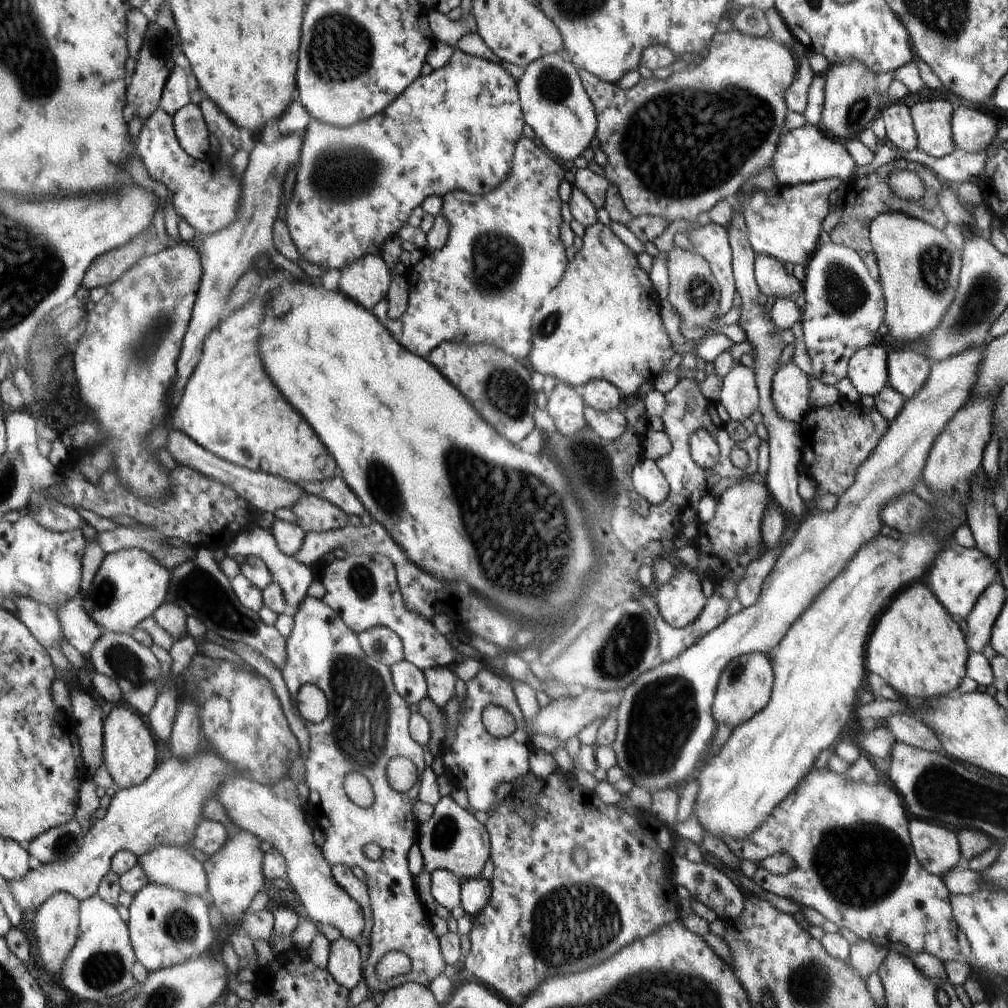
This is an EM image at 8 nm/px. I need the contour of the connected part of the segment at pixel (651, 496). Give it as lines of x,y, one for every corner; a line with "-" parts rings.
641,458
631,472
635,491
651,505
659,505
670,494
669,484
652,459

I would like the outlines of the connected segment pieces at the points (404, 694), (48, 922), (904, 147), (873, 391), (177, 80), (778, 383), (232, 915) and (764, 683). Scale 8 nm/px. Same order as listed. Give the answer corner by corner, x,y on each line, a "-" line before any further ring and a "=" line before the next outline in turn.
406,659
389,667
398,694
410,705
427,696
427,682
423,671
=
64,891
57,892
37,908
34,918
35,942
40,949
39,959
42,960
44,968
57,978
61,975
63,964
79,936
79,903
74,895
=
892,102
881,114
886,123
888,140
900,150
910,152
919,147
916,130
910,114
910,108
898,102
=
872,344
855,352
849,360
847,376
862,396
879,395
889,385
888,352
=
175,65
162,91
159,108
170,116
174,116
178,110
190,104
186,75
186,70
=
793,360
779,366
772,381
772,400
777,413
797,425
811,409
809,379
=
238,829
231,835
228,834
220,850
216,854
207,857
203,863
203,869
207,876
209,898
222,912
230,927
244,911
248,910
248,906
252,904
252,898
258,892
269,887
268,880
266,880
263,873
264,854
260,848
261,842
251,832
=
755,652
733,658
719,676
711,706
711,713
717,726
726,724
734,730
760,712
770,700
773,680
773,666
766,653

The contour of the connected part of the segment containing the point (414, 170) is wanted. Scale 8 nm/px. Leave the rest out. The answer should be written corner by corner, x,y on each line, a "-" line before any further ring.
456,48
446,66
433,71
427,76
420,75
406,90
391,102
382,112
376,113
373,117
362,119
362,122
349,127
335,127
318,119
306,127
302,134
303,141
300,147
300,158
297,164
297,174
294,182
292,197
288,199
286,218
284,222
290,233
294,246
307,260
325,270
339,270
349,264
358,261
366,255
380,255
383,244
392,237
396,237
399,228
409,222
411,212
416,207
421,207
425,198
432,195
444,196
447,192
463,190
473,195
485,195
494,190
502,181
505,181
512,168
513,154
516,150
516,143
522,137
522,128
525,120
519,103
516,80
501,67
501,64
492,63
480,57
475,57
460,51

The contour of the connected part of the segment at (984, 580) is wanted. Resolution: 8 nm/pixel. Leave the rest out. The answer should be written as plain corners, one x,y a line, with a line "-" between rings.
949,543
937,552
928,569
928,586
935,594
938,602
956,620
964,620
969,614
978,597
994,581
998,580
997,563
976,547
969,549
955,543

